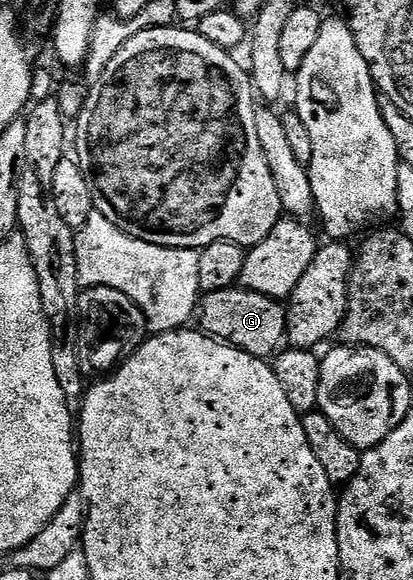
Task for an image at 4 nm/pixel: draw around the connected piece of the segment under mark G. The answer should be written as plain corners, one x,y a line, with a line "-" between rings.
242,286
206,293
197,308
197,324
199,320
198,327
206,335
245,350
258,360
274,357
284,347
286,316
286,307
280,301

